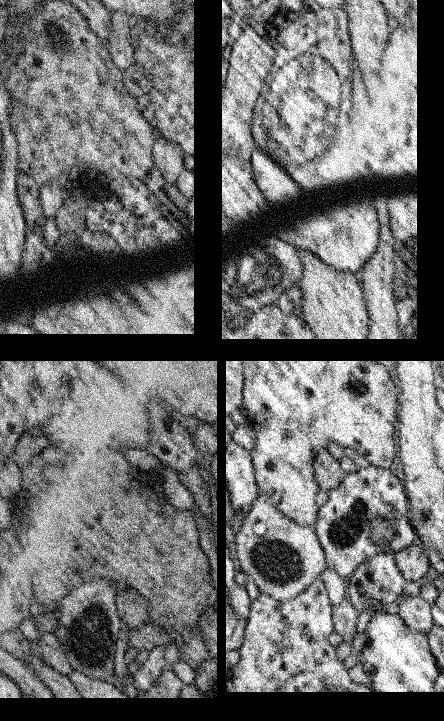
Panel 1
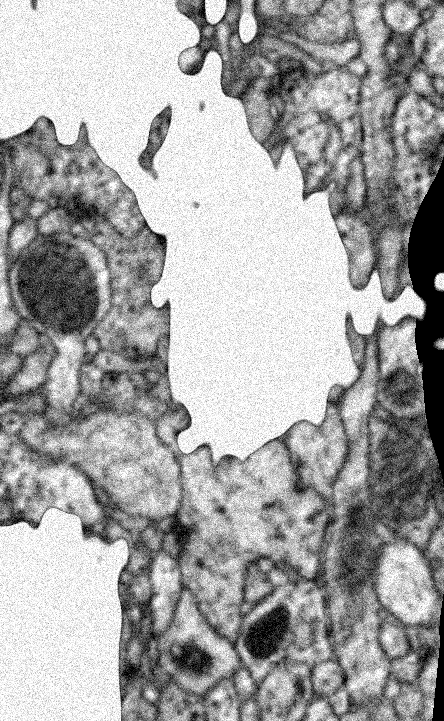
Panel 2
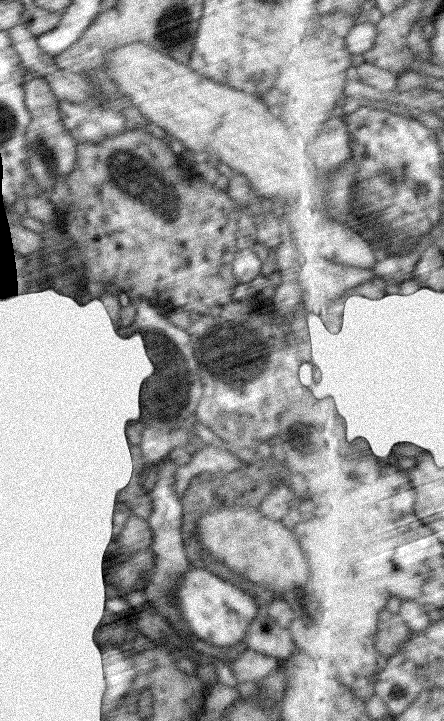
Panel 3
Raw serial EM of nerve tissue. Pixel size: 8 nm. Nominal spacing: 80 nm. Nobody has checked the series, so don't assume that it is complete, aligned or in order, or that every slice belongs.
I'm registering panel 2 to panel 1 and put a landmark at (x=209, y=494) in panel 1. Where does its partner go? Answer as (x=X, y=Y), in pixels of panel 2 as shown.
(x=142, y=589)

